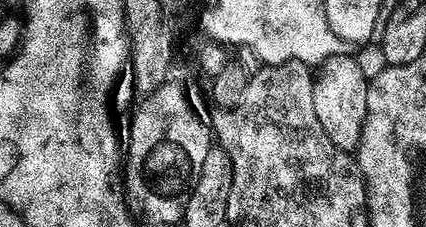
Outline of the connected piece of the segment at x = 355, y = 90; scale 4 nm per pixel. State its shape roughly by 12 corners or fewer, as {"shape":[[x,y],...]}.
{"shape":[[351,54],[319,64],[314,109],[326,137],[360,146],[369,81]]}

